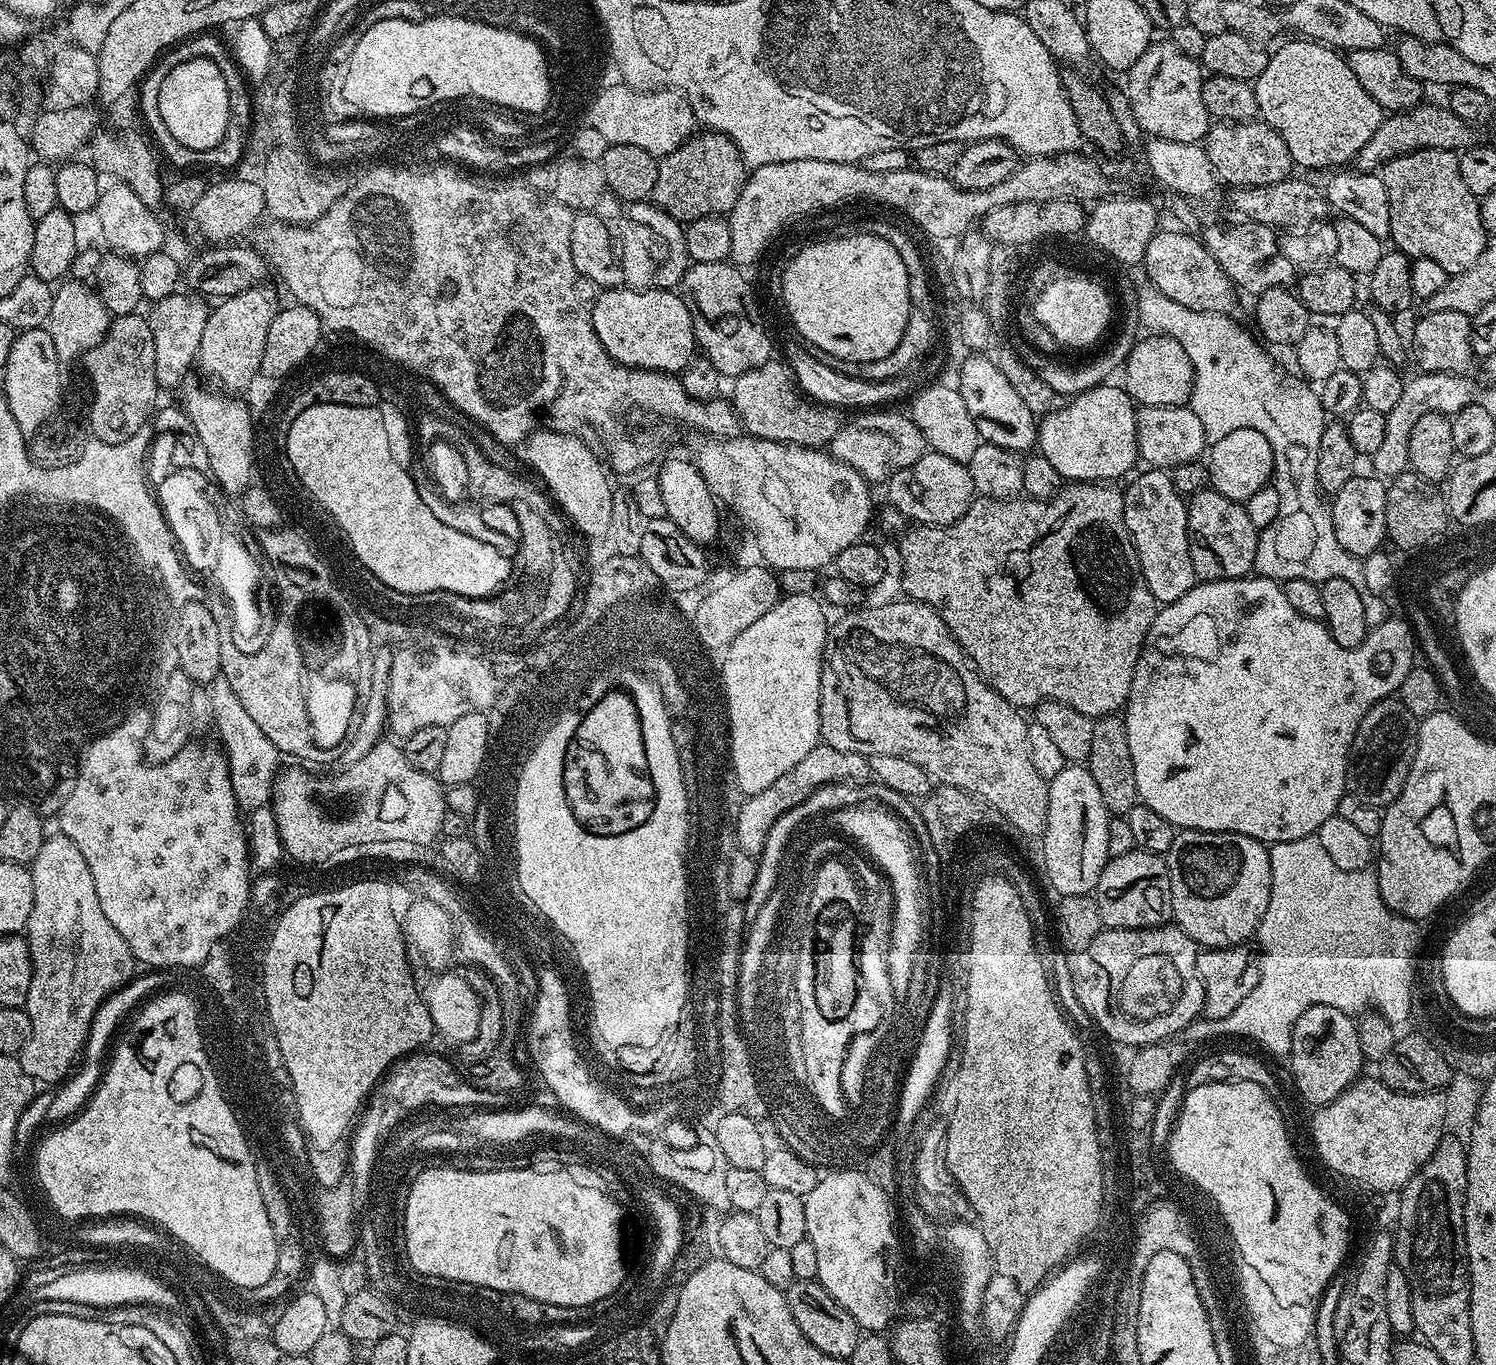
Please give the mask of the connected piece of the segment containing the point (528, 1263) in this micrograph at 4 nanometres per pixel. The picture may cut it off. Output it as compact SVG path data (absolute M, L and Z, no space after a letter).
M428 1166L420 1173L409 1190L408 1201L405 1204L404 1232L402 1245L411 1250L412 1258L409 1262L424 1272L438 1274L440 1277L460 1277L462 1282L478 1282L479 1284L492 1284L494 1290L519 1290L519 1292L532 1292L534 1298L539 1300L556 1300L556 1304L565 1306L578 1306L584 1300L602 1298L604 1292L612 1288L620 1280L620 1222L621 1215L612 1208L612 1204L604 1201L604 1196L585 1194L579 1186L573 1186L572 1180L563 1180L558 1175L541 1175L537 1169L510 1168L497 1166L489 1172L471 1172L468 1168L433 1168Z

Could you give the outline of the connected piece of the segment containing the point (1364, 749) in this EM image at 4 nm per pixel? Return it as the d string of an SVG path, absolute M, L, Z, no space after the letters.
M1399 698L1379 700L1362 718L1362 722L1358 726L1358 734L1352 743L1352 753L1348 755L1347 791L1372 808L1383 810L1393 804L1398 798L1398 794L1410 774L1410 766L1414 762L1417 727L1417 717L1412 716L1410 710L1406 710L1406 706Z

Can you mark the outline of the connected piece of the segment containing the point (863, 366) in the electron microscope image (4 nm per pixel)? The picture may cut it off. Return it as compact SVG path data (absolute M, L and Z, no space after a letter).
M876 222L869 225L868 230L873 236L881 237L884 241L890 242L897 250L898 256L905 263L907 277L910 278L910 298L915 312L910 318L910 322L903 332L902 341L895 347L886 358L875 360L868 363L850 363L848 359L838 358L836 355L826 353L821 347L807 343L805 348L821 364L825 364L832 370L836 370L848 377L866 380L889 379L896 375L907 373L912 367L915 367L920 361L924 360L932 351L932 342L934 340L934 302L932 300L932 288L928 270L924 264L922 254L911 236L904 232L900 227L888 222Z

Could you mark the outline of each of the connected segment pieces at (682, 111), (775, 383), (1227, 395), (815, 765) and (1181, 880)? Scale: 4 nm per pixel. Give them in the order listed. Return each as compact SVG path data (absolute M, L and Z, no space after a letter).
M614 88L594 101L591 118L598 122L594 132L607 136L610 144L638 146L657 158L667 156L684 144L698 126L692 104L672 89L653 89L644 96L634 96L624 88Z
M773 358L762 366L746 370L741 376L735 377L731 384L730 403L738 414L741 429L749 436L770 442L823 449L840 429L841 413L835 407L809 399L801 391L783 359Z
M1144 286L1138 292L1138 320L1147 331L1152 334L1163 334L1178 342L1186 352L1186 358L1192 363L1192 395L1190 407L1194 414L1198 414L1198 422L1202 422L1204 435L1209 441L1226 438L1230 430L1258 430L1270 442L1272 451L1272 466L1280 464L1280 472L1288 472L1288 476L1296 476L1296 472L1312 472L1312 464L1318 466L1316 451L1318 442L1322 442L1322 430L1326 423L1326 416L1320 408L1320 398L1315 391L1307 388L1309 385L1295 384L1292 380L1283 380L1276 373L1272 360L1232 321L1224 314L1210 312L1195 312L1186 306L1178 306L1166 294L1157 288Z
M823 742L817 744L814 750L810 750L810 754L806 754L806 758L802 758L802 762L790 766L790 770L786 770L782 778L770 782L766 790L758 790L758 794L743 797L743 801L748 803L748 808L740 812L740 844L744 844L748 852L759 852L762 855L771 828L788 811L802 806L816 791L828 784L864 782L869 776L868 757L857 752L834 750L834 746Z
M1177 831L1166 854L1175 923L1205 949L1232 948L1257 935L1270 902L1269 849L1237 832Z

